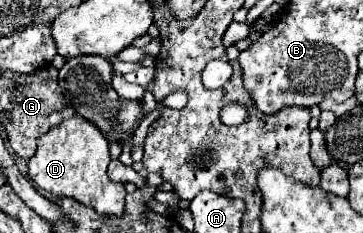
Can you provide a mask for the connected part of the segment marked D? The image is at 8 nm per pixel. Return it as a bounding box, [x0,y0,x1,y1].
[28,114,126,216]

